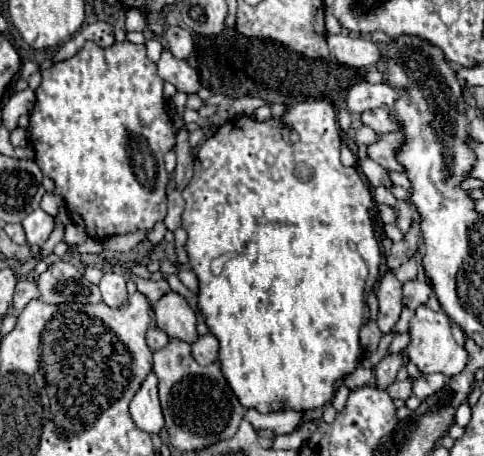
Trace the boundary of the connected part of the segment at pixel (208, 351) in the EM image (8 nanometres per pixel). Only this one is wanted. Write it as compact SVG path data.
M213 334L199 336L197 342L193 342L191 352L193 352L193 358L195 358L199 364L213 364L213 362L217 362L219 342L217 342L217 338L215 338Z

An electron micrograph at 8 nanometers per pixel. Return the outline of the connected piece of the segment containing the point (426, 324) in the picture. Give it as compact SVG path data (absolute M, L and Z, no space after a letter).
M427 306L417 308L415 316L409 324L409 336L411 336L411 342L407 344L407 348L401 354L403 356L407 354L409 362L413 362L423 374L441 372L441 374L447 374L447 376L455 376L465 368L467 352L465 352L465 348L457 346L457 342L453 340L451 320L443 312L433 312Z

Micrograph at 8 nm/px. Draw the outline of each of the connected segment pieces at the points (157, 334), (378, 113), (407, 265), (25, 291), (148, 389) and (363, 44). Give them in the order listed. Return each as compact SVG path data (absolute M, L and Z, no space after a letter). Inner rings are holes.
M159 328L147 330L147 344L151 350L161 350L161 348L165 348L167 342L169 342L169 336L165 336L165 332L161 332Z
M375 108L373 112L363 112L361 114L361 122L369 128L373 128L377 134L383 134L383 132L395 132L397 130L397 124L395 120L391 118L389 110L387 108Z
M407 260L407 262L403 262L403 264L395 270L395 276L397 276L401 282L413 280L413 278L417 276L417 264L415 264L415 260Z
M25 280L25 282L19 282L17 284L17 290L15 290L15 298L13 298L13 308L15 308L15 312L21 312L31 300L35 300L35 298L39 298L41 294L39 294L39 288L33 284L33 282L29 282L29 280Z
M149 374L145 378L145 382L141 384L141 390L131 400L129 412L131 412L137 428L141 428L145 432L161 432L165 422L163 422L163 414L161 414L161 406L159 406L155 374Z
M337 34L337 36L327 36L327 44L329 44L331 54L341 64L351 66L351 68L371 66L381 58L381 46L371 40Z

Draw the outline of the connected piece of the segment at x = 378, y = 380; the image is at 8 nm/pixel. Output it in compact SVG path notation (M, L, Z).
M401 354L385 356L385 358L377 364L377 368L375 368L375 384L377 384L377 388L385 390L387 386L391 386L391 384L395 382L397 372L399 372L401 366L403 366Z

